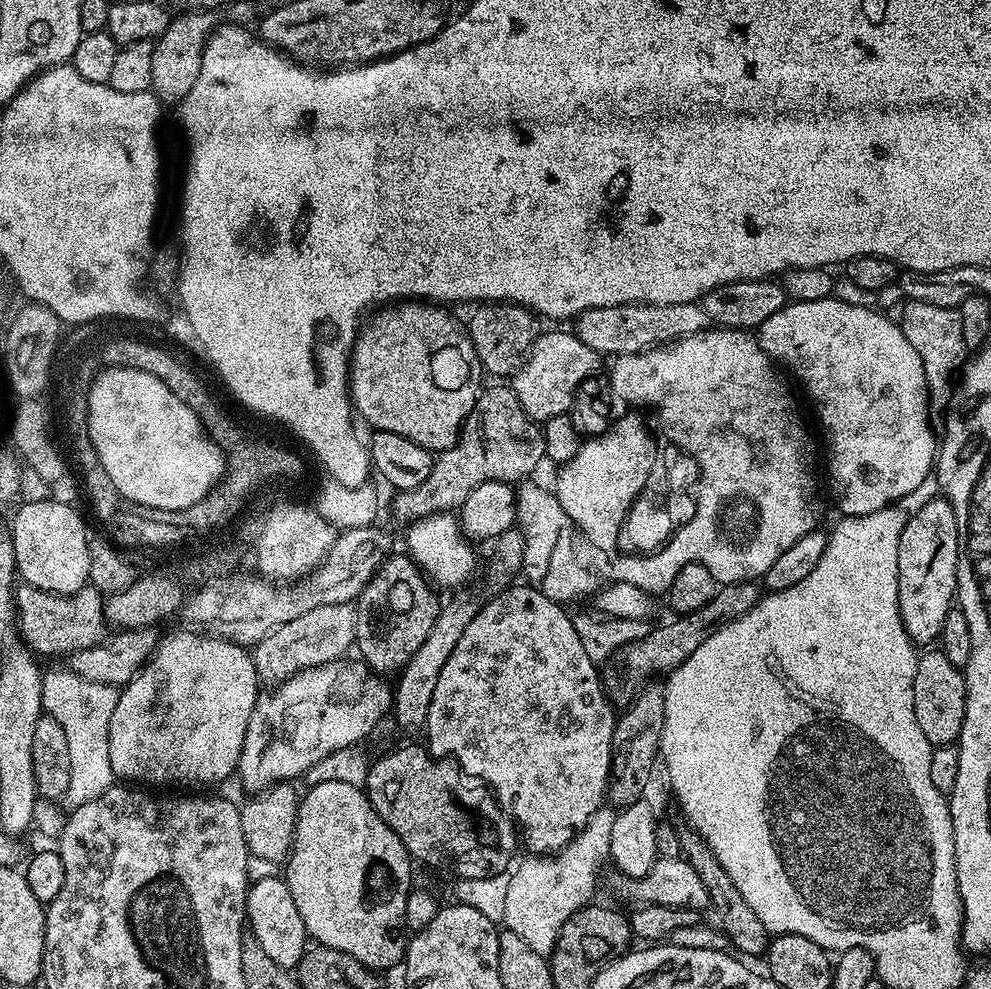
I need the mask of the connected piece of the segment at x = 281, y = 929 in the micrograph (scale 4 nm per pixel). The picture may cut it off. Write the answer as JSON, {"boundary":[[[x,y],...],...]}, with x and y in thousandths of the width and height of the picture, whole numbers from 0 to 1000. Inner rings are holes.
{"boundary":[[[279,886],[255,889],[250,895],[246,920],[252,945],[260,948],[260,957],[264,957],[264,961],[268,961],[269,967],[281,973],[281,977],[298,980],[312,958],[313,947],[305,932],[305,924],[301,924],[301,916],[297,916],[297,904],[293,904],[290,889],[283,887],[282,890]]]}

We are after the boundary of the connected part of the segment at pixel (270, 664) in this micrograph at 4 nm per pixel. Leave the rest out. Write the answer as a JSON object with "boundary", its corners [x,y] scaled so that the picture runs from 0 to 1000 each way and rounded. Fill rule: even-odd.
{"boundary":[[[320,610],[309,617],[301,625],[281,632],[274,639],[268,641],[256,654],[253,660],[258,670],[258,681],[270,694],[283,692],[306,675],[316,675],[318,671],[332,671],[344,666],[350,655],[359,650],[359,617],[352,611]]]}

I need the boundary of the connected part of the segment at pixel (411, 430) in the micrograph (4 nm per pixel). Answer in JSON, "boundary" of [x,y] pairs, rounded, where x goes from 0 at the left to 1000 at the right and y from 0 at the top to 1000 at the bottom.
{"boundary":[[[400,305],[395,309],[387,309],[378,316],[379,321],[375,325],[368,327],[359,338],[359,349],[355,351],[355,362],[351,369],[351,399],[353,401],[354,412],[358,420],[363,421],[380,437],[397,437],[404,439],[406,443],[412,443],[422,451],[429,453],[431,457],[443,459],[449,453],[460,447],[460,442],[464,439],[464,434],[468,431],[468,424],[472,421],[472,416],[476,413],[476,405],[482,399],[480,387],[486,381],[484,366],[479,358],[479,352],[476,349],[475,342],[472,340],[469,329],[463,328],[455,320],[451,310],[445,309],[439,305]]]}

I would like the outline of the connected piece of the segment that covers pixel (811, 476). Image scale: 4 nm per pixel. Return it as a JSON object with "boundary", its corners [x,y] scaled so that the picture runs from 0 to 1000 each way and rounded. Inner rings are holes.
{"boundary":[[[718,330],[698,340],[687,340],[645,356],[632,356],[621,361],[617,368],[620,398],[631,401],[638,411],[655,408],[666,429],[670,429],[682,445],[690,445],[690,449],[694,449],[694,453],[710,465],[710,473],[714,473],[710,510],[706,510],[702,530],[694,530],[678,553],[662,565],[626,566],[616,575],[619,587],[639,589],[655,601],[670,601],[678,594],[688,572],[707,570],[720,580],[724,592],[743,589],[739,585],[739,558],[755,562],[755,558],[759,558],[759,550],[764,549],[770,529],[767,506],[771,506],[771,493],[787,493],[787,497],[791,497],[791,554],[787,554],[787,562],[824,533],[827,497],[823,494],[823,449],[802,406],[795,402],[795,392],[783,377],[784,369],[767,353],[766,343],[758,335]],[[807,506],[814,511],[817,522],[807,522],[807,518],[811,518],[811,510],[807,510]],[[710,526],[718,530],[721,538],[706,538]],[[811,526],[815,526],[819,534],[811,534]]]}

